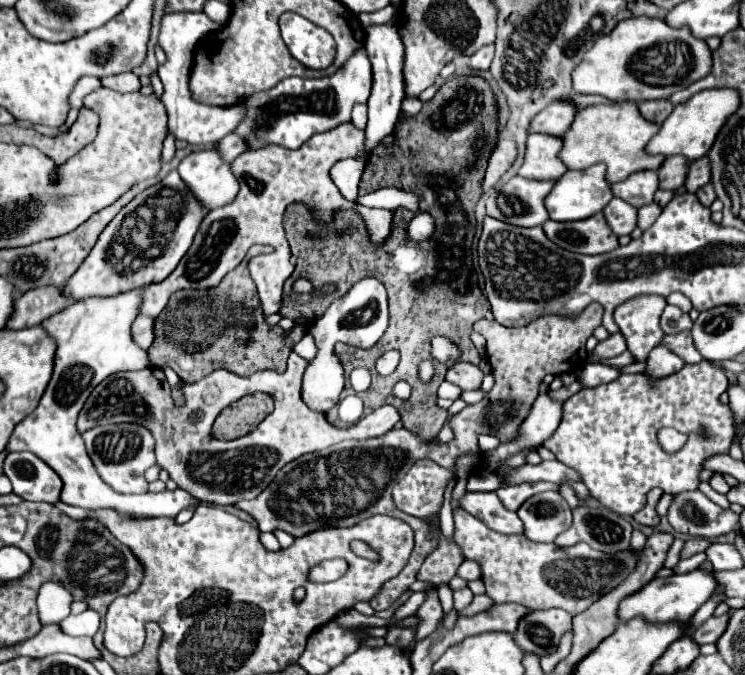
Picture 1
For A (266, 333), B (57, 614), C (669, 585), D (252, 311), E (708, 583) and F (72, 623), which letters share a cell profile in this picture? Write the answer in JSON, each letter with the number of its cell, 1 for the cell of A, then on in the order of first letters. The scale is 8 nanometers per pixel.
{"A":1,"B":2,"C":3,"D":1,"E":3,"F":4}

